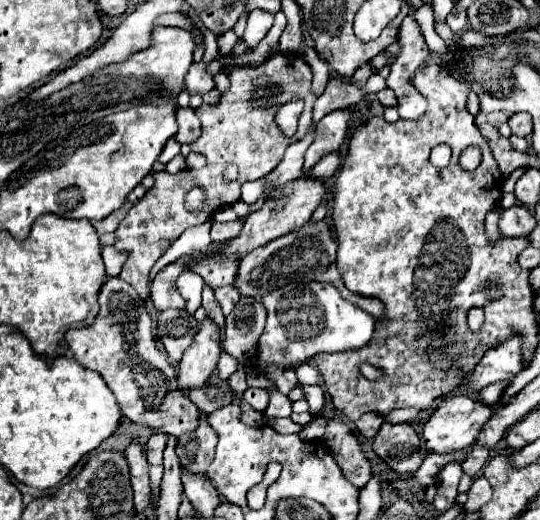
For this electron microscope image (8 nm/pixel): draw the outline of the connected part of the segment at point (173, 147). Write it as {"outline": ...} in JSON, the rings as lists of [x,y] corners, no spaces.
{"outline":[[[172,137],[172,139],[170,139],[166,145],[164,145],[164,149],[162,149],[162,153],[160,153],[158,161],[166,165],[166,163],[168,163],[168,161],[170,161],[174,155],[178,155],[178,153],[180,153],[180,143],[178,143],[178,141]]]}

